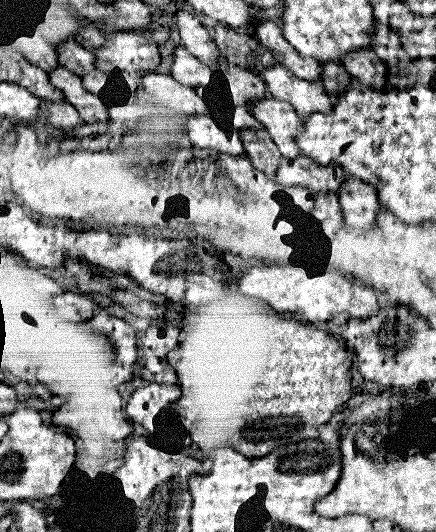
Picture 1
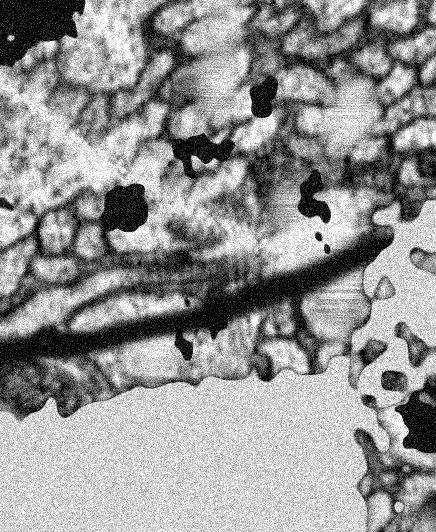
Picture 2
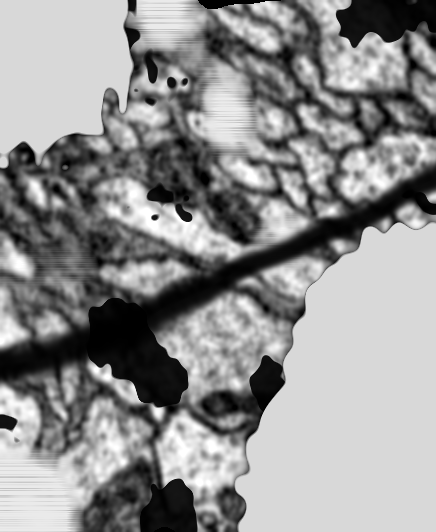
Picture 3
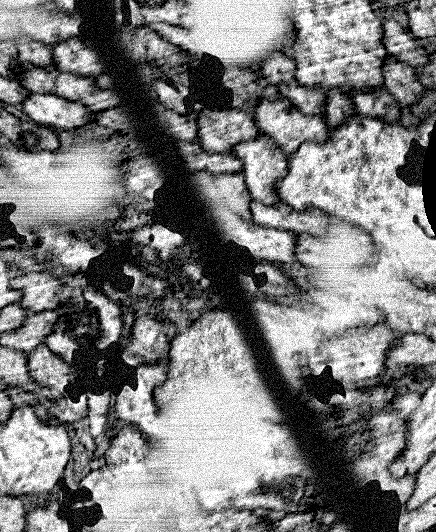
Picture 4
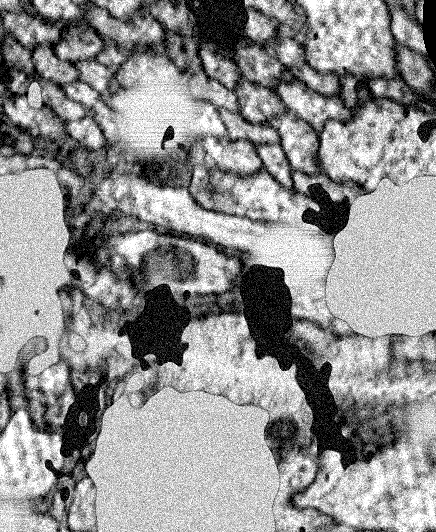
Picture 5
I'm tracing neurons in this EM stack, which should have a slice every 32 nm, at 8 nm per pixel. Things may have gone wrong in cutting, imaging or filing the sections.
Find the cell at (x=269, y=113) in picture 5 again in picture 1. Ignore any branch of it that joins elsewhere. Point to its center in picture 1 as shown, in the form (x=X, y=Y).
(x=239, y=88)

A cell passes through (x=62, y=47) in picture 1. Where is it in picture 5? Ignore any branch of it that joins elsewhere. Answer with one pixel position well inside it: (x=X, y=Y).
(x=103, y=80)

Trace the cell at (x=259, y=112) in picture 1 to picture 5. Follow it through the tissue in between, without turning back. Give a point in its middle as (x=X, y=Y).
(x=299, y=141)

